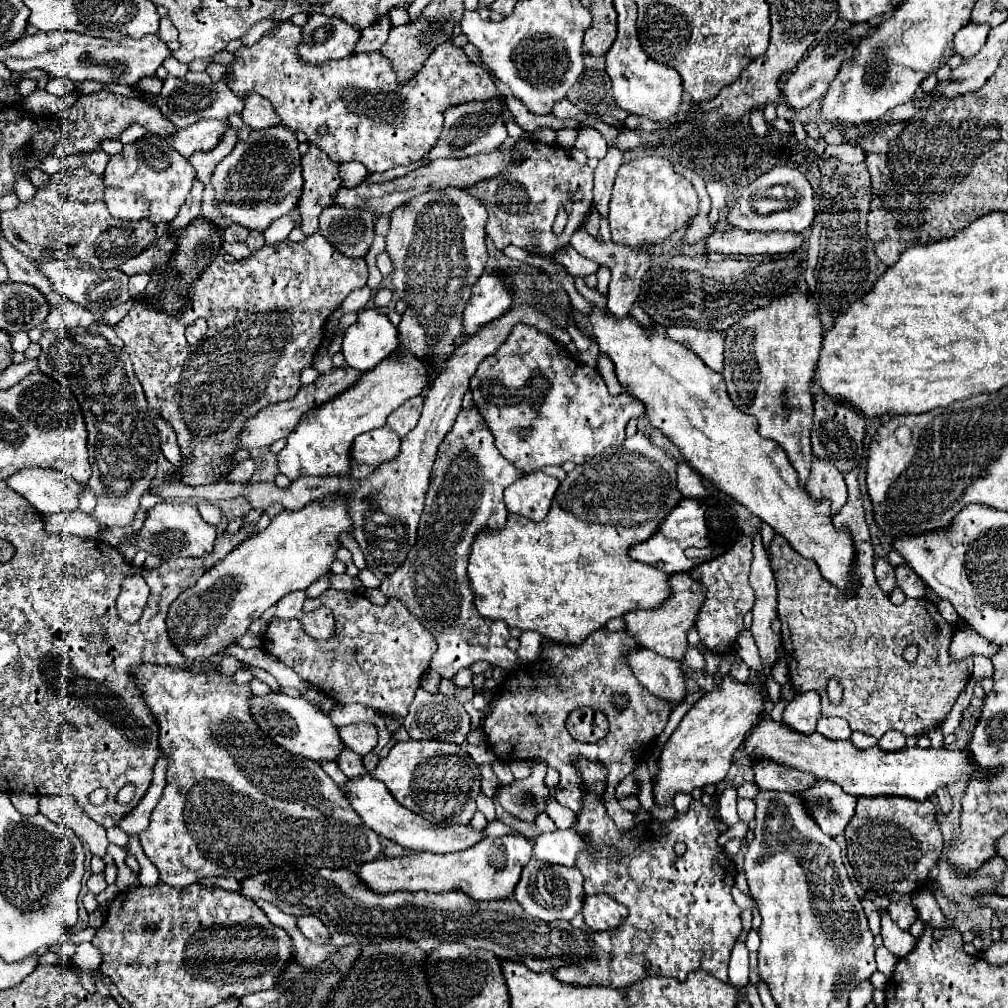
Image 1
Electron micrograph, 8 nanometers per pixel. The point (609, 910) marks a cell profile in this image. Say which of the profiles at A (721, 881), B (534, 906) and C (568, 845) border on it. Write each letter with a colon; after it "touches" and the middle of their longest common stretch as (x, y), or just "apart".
A: touches (618, 902)
B: touches (582, 904)
C: apart

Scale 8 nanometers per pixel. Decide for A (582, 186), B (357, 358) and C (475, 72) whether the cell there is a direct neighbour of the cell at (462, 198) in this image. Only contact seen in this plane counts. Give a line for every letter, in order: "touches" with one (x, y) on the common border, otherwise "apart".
A: touches (485, 209)
B: touches (397, 338)
C: apart

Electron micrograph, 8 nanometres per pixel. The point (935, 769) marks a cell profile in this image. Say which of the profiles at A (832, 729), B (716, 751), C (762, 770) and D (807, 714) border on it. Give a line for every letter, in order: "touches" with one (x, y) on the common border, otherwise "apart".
A: touches (829, 738)
B: touches (751, 728)
C: touches (788, 766)
D: touches (797, 730)

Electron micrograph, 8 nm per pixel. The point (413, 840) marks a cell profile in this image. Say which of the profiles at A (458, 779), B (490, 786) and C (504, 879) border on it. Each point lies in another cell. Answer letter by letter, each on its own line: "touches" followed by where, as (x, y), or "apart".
A: touches (412, 810)
B: apart
C: touches (445, 853)

